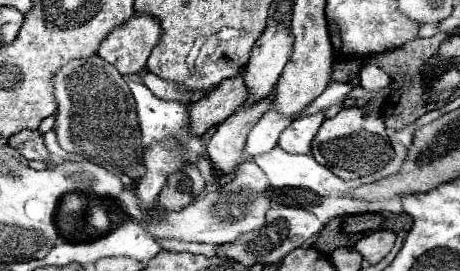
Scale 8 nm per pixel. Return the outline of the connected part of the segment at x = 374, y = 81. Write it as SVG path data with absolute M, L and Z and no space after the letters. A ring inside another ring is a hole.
M366 65L360 71L360 87L368 91L378 91L384 89L390 83L390 77L376 65Z

